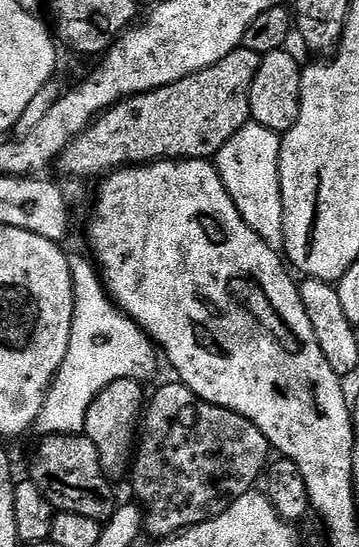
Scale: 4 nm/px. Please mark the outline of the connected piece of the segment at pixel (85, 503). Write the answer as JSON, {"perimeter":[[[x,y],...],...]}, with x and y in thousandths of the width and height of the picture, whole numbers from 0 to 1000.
{"perimeter":[[[231,792],[125,793],[123,803],[89,824],[81,850],[84,881],[106,887],[159,936],[220,938],[228,945],[298,952],[326,931],[329,914],[312,899],[315,885],[290,868],[276,848],[262,808]]]}

